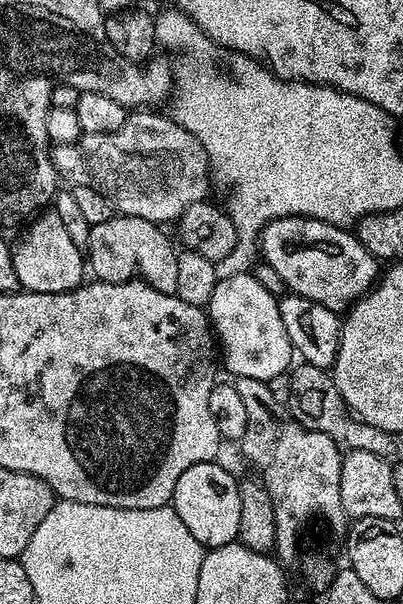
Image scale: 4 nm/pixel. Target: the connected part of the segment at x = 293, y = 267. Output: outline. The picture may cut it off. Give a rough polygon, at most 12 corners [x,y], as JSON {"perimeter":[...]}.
{"perimeter":[[272,219],[259,255],[338,313],[379,278],[352,230]]}

